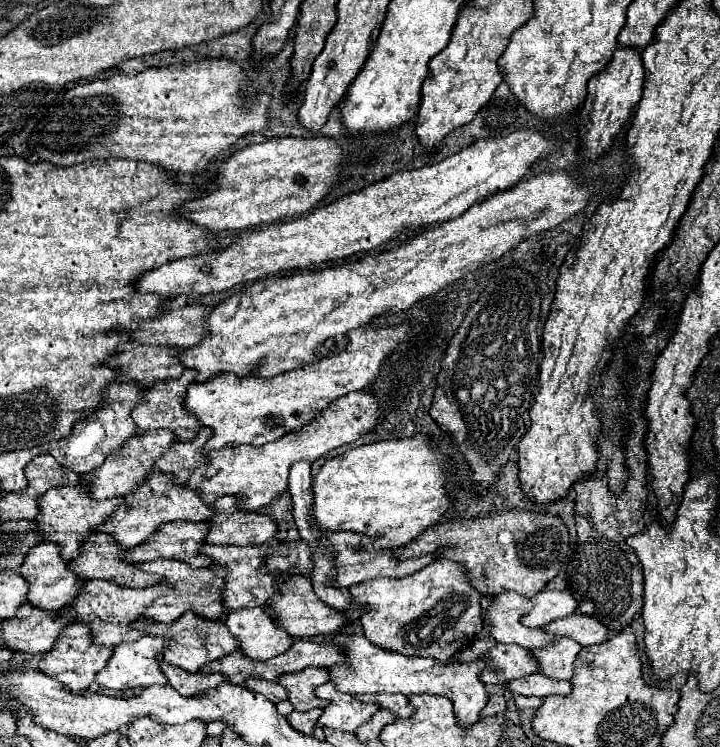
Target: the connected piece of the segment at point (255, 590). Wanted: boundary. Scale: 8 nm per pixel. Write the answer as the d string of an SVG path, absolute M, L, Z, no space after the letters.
M204 544L200 550L200 556L208 556L212 560L212 566L226 568L224 576L224 590L222 590L222 604L226 610L240 610L240 608L252 608L252 606L264 606L266 600L276 590L278 578L284 578L282 574L270 576L264 572L258 572L258 564L262 564L262 556L266 552L274 552L274 546L244 546L244 548L222 548L214 544Z

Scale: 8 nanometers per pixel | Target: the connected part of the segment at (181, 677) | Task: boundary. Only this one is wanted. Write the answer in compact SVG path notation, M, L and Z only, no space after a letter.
M162 662L160 664L164 676L168 678L170 686L178 690L182 696L196 696L198 692L206 692L210 688L216 688L220 682L226 682L226 676L210 676L210 674L200 674L200 672L186 672L174 664Z

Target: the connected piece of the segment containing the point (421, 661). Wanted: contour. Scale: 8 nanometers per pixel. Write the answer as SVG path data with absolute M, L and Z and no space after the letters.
M326 634L326 636L312 636L306 638L316 644L336 644L346 660L342 664L334 664L326 668L330 672L330 682L336 686L338 692L344 694L374 694L374 692L400 692L404 696L410 694L442 694L452 700L456 720L462 728L470 728L476 720L480 720L480 710L486 706L488 694L484 684L480 682L480 670L484 668L484 660L478 658L468 664L438 664L432 658L408 658L386 652L382 648L374 648L362 634L342 636L342 634Z

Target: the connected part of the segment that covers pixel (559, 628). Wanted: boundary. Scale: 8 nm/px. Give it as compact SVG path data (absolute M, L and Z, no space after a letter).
M570 614L566 618L554 620L546 624L542 630L552 636L574 638L580 646L600 644L610 636L610 632L606 632L606 628L598 624L598 620L592 620L592 616L578 616L578 614Z

